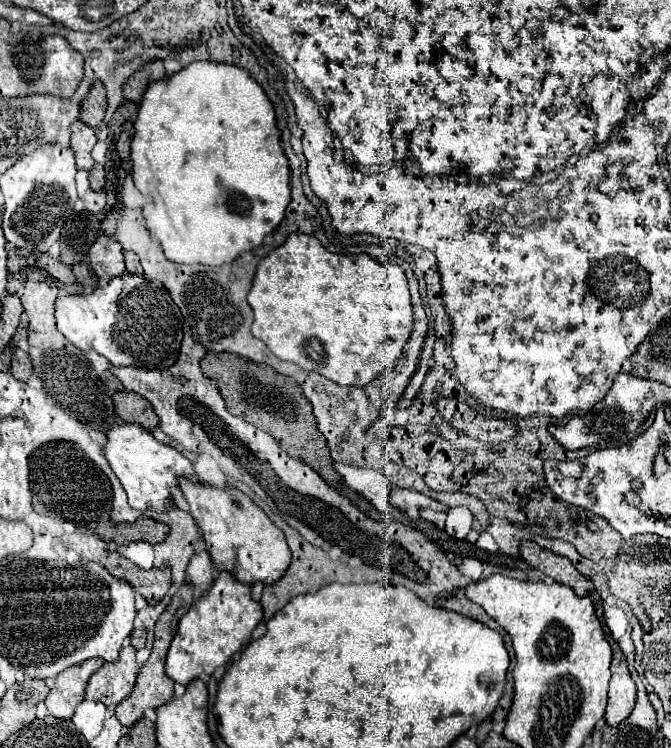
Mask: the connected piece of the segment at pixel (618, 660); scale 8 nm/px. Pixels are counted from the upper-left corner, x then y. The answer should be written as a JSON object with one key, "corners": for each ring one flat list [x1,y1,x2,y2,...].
{"corners":[[614,655,612,659,612,679,610,679,610,693,608,693,608,707,606,707,606,723,610,727,620,725,632,709,634,709,634,699,636,699,636,685,628,673,624,655]]}

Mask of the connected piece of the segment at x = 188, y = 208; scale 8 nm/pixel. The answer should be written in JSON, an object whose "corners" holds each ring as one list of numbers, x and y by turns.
{"corners":[[194,61,188,67,184,67,180,73,156,81,148,87,148,91,142,97,140,109,138,109,138,119,134,123,134,137,132,137,132,179,136,189,146,197,144,205,144,219,148,223,150,233,160,241,164,255,172,263,186,263,186,265,212,265,220,267,226,263,232,263,238,259,244,251,256,249,264,235,272,233,278,223,284,219,284,211,290,203,290,169,288,169,288,159,280,147,280,133,276,129,276,115,272,109,272,103,260,89,260,85,248,77,244,69,238,69,236,65,224,65,224,63,212,63,212,61]]}

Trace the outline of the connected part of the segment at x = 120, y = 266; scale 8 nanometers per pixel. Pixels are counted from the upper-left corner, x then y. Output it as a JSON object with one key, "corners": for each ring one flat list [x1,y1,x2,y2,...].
{"corners":[[98,237,96,243,88,251,90,257,90,267,94,269,96,277,110,281,112,277,124,275,124,257,122,257,122,247,116,239,112,237]]}

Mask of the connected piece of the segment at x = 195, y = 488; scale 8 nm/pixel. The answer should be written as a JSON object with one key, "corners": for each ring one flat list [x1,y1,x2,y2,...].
{"corners":[[188,479,180,481,180,489,190,505,190,515,198,521,198,527,204,533,206,551,210,553,216,571,228,571,244,585,254,585,258,581,274,585,284,577,292,559,284,533,250,501,250,497,238,489,220,491,212,485,192,483]]}

